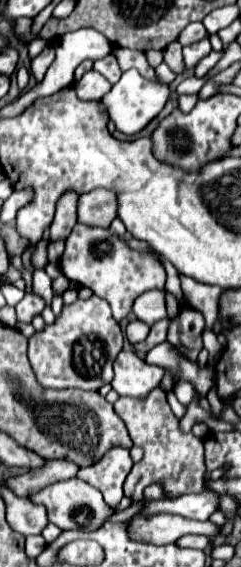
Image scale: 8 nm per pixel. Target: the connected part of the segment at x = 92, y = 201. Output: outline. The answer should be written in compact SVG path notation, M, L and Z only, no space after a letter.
M95 189L83 193L79 199L79 223L91 227L109 227L111 221L117 217L117 199L113 191Z

